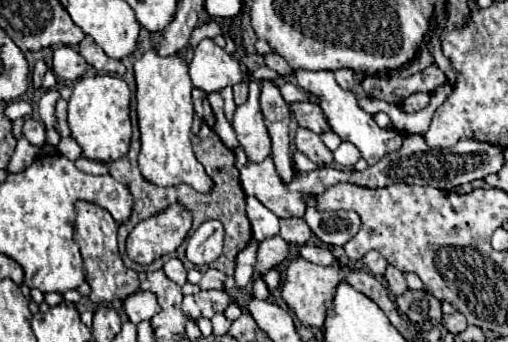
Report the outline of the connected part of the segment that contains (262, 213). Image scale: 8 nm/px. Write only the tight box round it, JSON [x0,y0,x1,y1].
[246,197,280,241]

